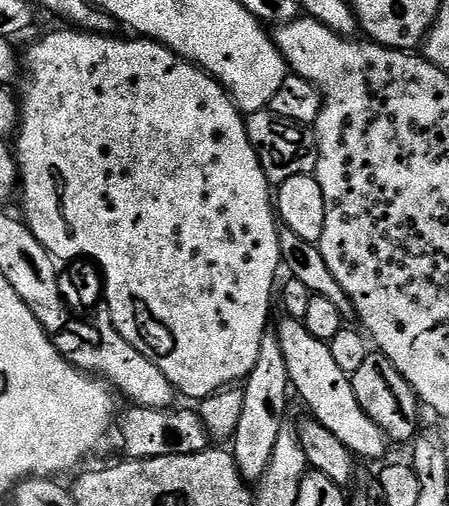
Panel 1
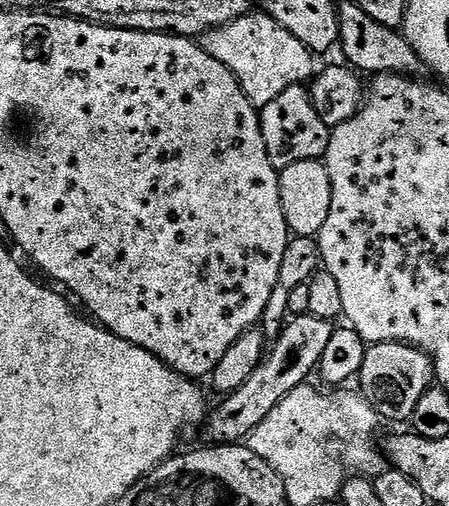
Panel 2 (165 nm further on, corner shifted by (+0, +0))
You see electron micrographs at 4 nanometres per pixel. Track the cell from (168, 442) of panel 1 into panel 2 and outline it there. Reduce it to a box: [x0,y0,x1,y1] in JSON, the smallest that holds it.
[202,316,334,446]

